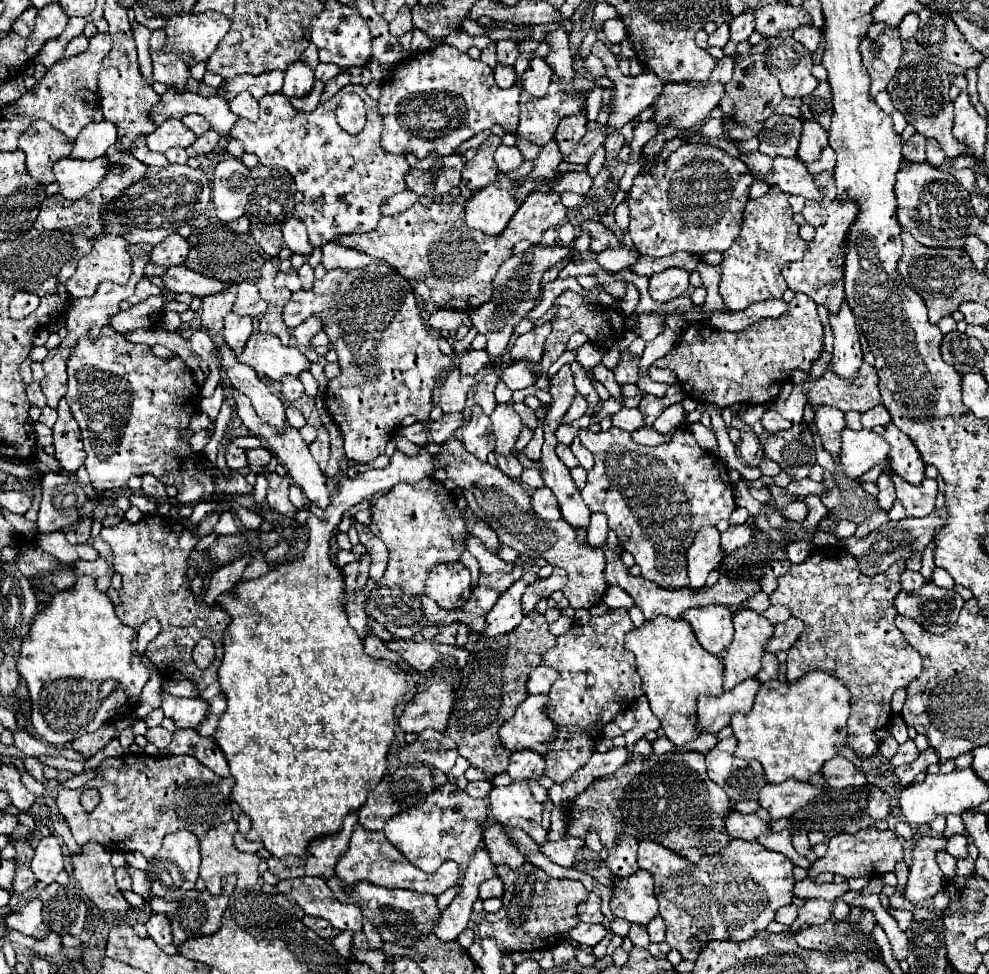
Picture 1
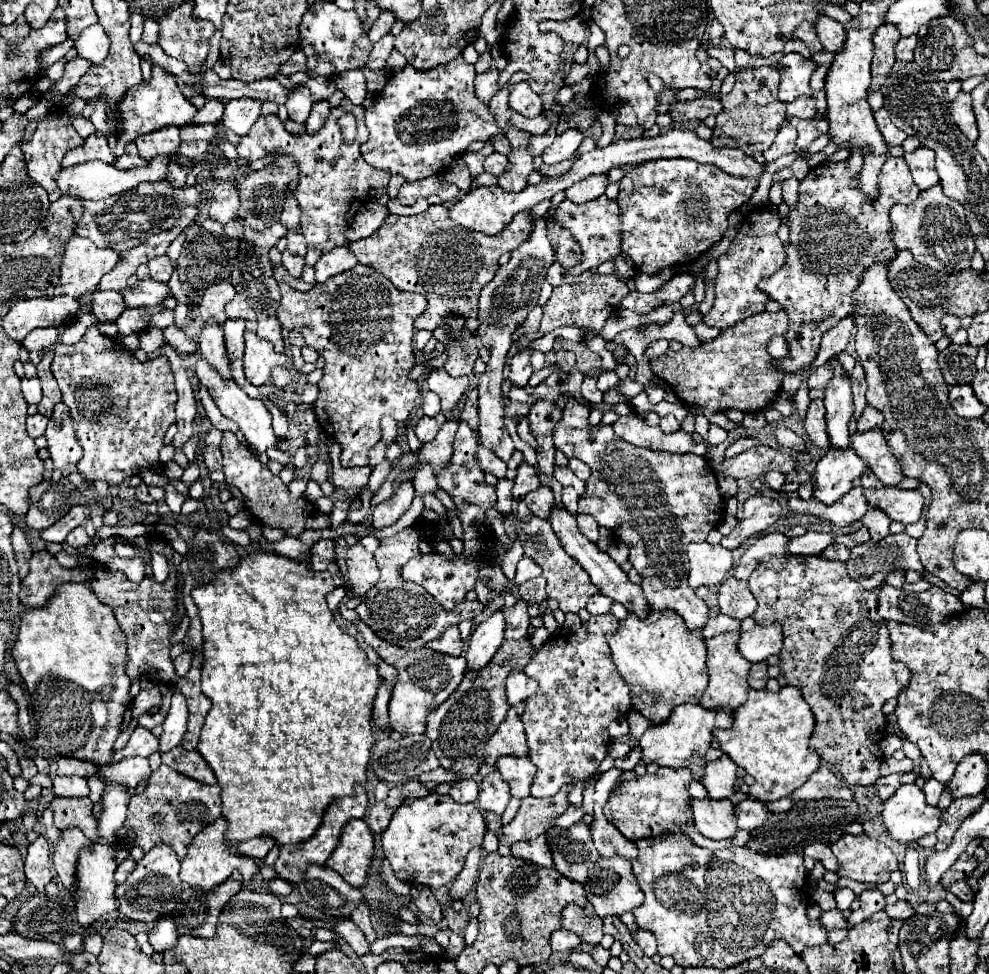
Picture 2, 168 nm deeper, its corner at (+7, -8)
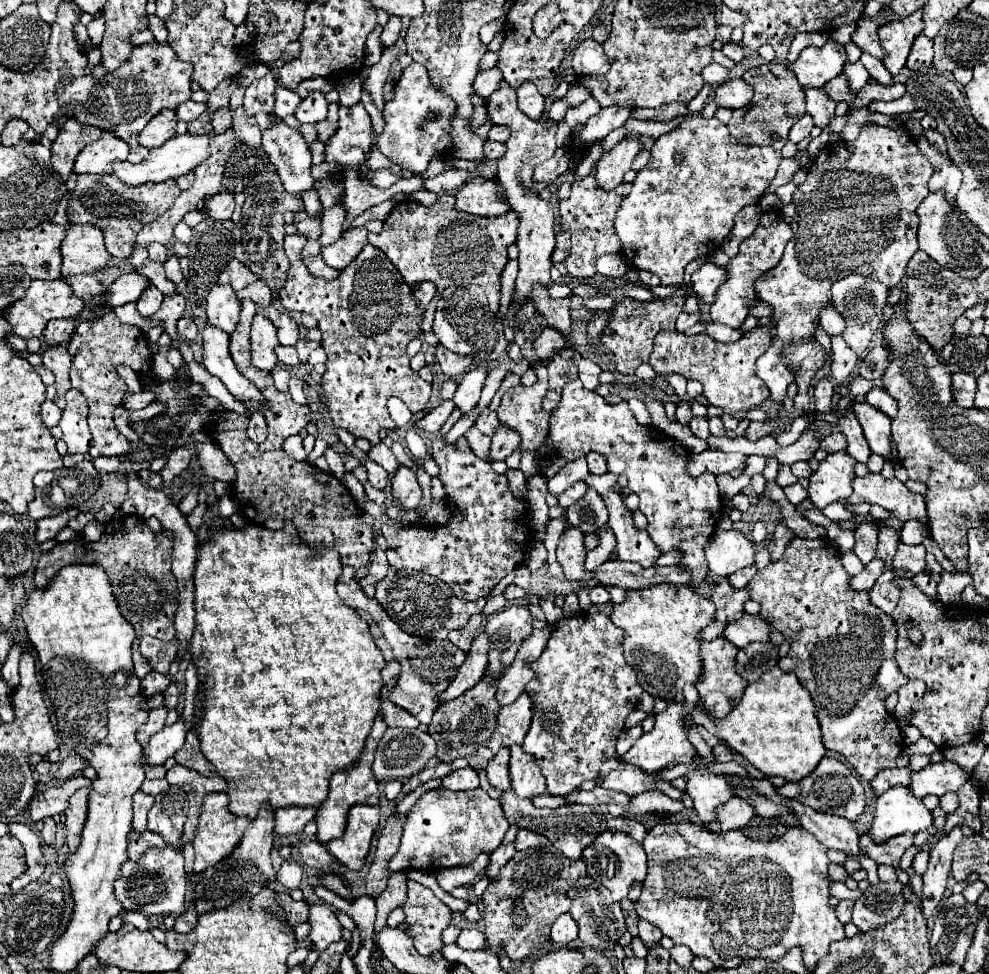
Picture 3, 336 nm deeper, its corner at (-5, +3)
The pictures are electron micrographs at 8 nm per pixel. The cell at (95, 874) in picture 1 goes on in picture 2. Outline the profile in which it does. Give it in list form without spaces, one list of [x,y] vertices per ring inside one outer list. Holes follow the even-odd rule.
[[[76,827],[64,831],[62,841],[54,845],[54,867],[68,891],[72,891],[72,883],[76,883],[76,859],[84,847],[92,847],[92,841]]]

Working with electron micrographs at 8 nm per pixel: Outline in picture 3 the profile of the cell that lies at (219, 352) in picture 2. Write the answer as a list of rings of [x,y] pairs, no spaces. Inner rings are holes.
[[[216,284],[208,294],[206,312],[208,312],[208,322],[232,334],[238,324],[238,312],[240,312],[240,302],[234,290],[224,284]]]

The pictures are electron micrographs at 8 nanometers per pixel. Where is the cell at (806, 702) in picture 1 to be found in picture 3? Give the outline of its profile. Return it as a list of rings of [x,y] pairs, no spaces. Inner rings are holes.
[[[778,666],[764,672],[764,676],[760,676],[754,684],[748,684],[744,696],[726,718],[708,722],[702,714],[694,714],[694,720],[712,736],[742,754],[756,770],[766,776],[782,776],[788,782],[808,776],[826,754],[820,724],[814,714],[814,702],[808,690],[798,682],[796,674],[782,672]]]

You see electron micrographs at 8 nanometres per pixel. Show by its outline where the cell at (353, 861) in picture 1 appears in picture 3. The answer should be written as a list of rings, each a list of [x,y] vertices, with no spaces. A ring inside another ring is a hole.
[[[356,804],[352,812],[348,812],[348,826],[344,830],[344,836],[330,840],[326,848],[350,870],[360,870],[364,866],[370,840],[374,836],[374,830],[378,828],[378,822],[380,822],[378,806]]]

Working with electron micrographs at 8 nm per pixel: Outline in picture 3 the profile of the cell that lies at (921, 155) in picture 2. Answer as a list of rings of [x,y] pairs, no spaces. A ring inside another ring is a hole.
[[[920,136],[916,142],[918,142],[920,152],[924,152],[924,156],[928,156],[928,160],[932,162],[932,166],[936,168],[934,176],[930,178],[930,190],[932,192],[934,190],[944,190],[944,196],[946,196],[948,204],[954,206],[954,196],[956,196],[956,192],[960,190],[960,184],[962,184],[962,172],[960,172],[960,168],[952,160],[948,160],[944,154],[936,152],[928,144],[926,138]]]

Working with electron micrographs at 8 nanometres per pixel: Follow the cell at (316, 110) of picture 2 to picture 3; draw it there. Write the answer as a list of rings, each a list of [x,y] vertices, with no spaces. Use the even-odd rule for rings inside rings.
[[[330,104],[330,108],[328,108],[328,118],[322,120],[322,122],[318,122],[316,128],[318,128],[318,140],[320,140],[320,142],[328,142],[330,136],[332,136],[332,134],[336,132],[336,128],[338,128],[338,106],[336,106],[336,104]]]

